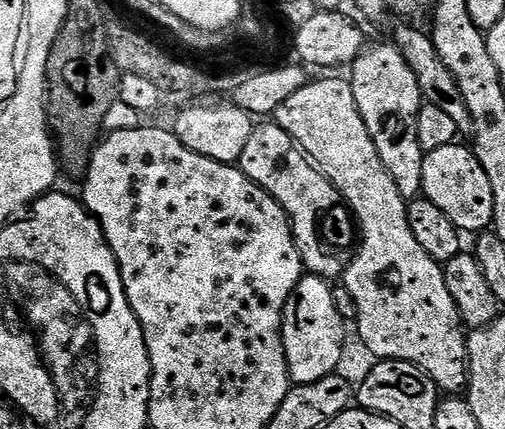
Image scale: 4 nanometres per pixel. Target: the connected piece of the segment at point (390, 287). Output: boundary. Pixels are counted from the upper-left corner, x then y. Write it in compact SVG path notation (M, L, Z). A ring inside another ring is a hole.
M313 79L311 82L304 84L302 90L290 94L290 98L286 98L286 102L282 102L282 106L278 106L278 110L274 114L274 123L282 130L286 130L286 134L290 134L290 138L299 146L300 151L335 186L337 193L342 197L343 203L345 200L352 207L352 212L356 215L357 222L360 223L360 232L364 235L364 241L360 244L360 253L357 251L353 255L352 262L347 265L342 277L342 284L348 287L348 292L352 295L353 302L356 303L356 328L360 331L360 340L380 360L401 360L402 362L410 362L414 366L418 366L435 382L437 389L441 393L463 393L468 387L468 342L465 329L460 322L460 315L454 306L454 298L450 298L450 290L446 290L446 278L444 277L443 267L434 258L430 258L430 254L426 254L426 250L422 250L422 246L418 246L417 240L414 239L414 234L410 231L410 222L408 221L408 204L402 193L398 190L398 186L394 186L394 178L390 178L390 174L386 170L386 166L382 162L374 142L366 130L366 122L362 122L362 114L358 114L351 83L347 79L315 80Z

